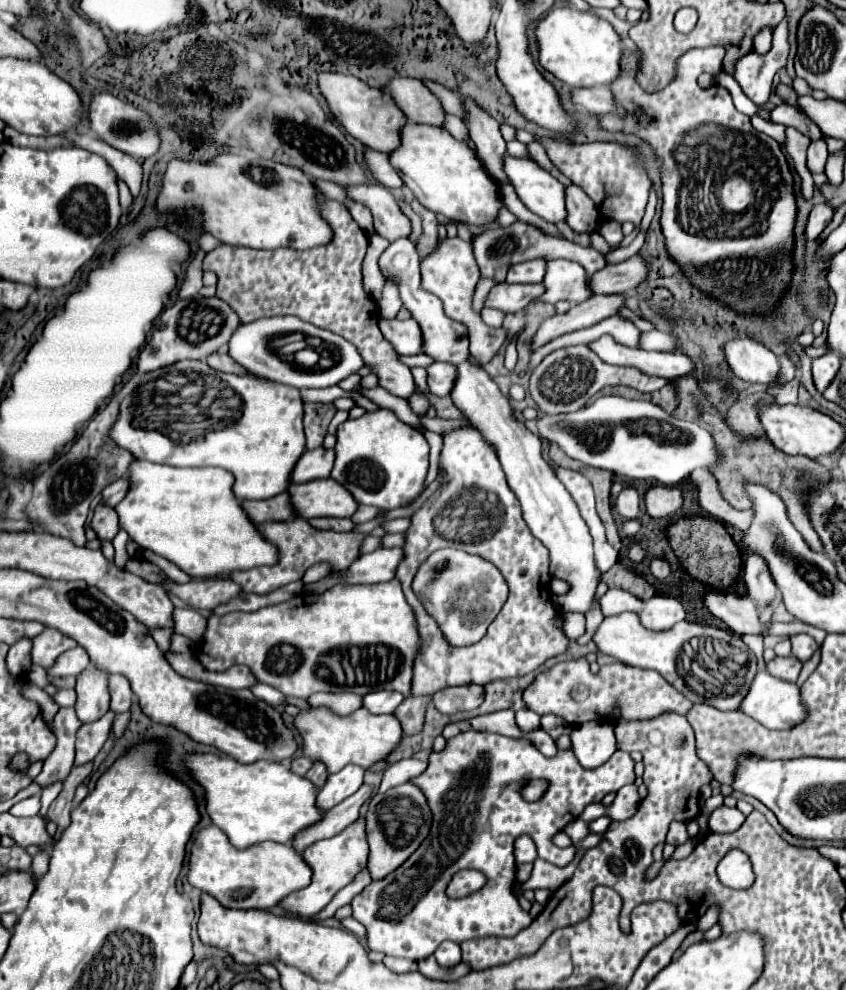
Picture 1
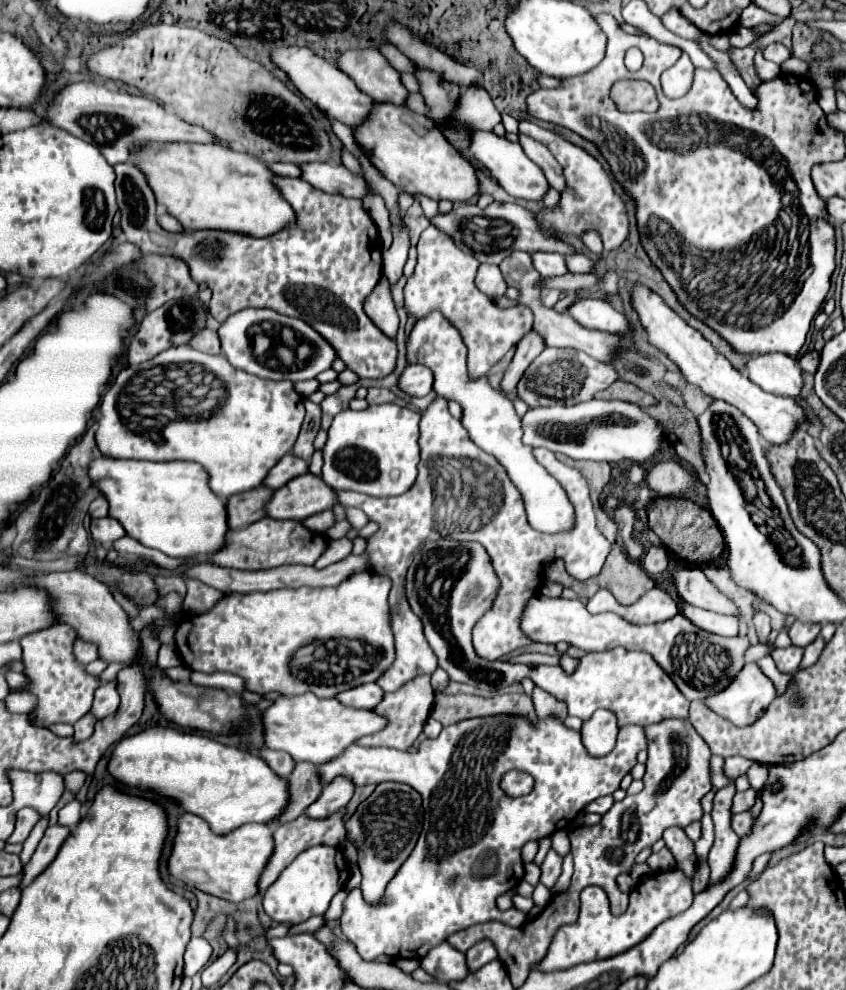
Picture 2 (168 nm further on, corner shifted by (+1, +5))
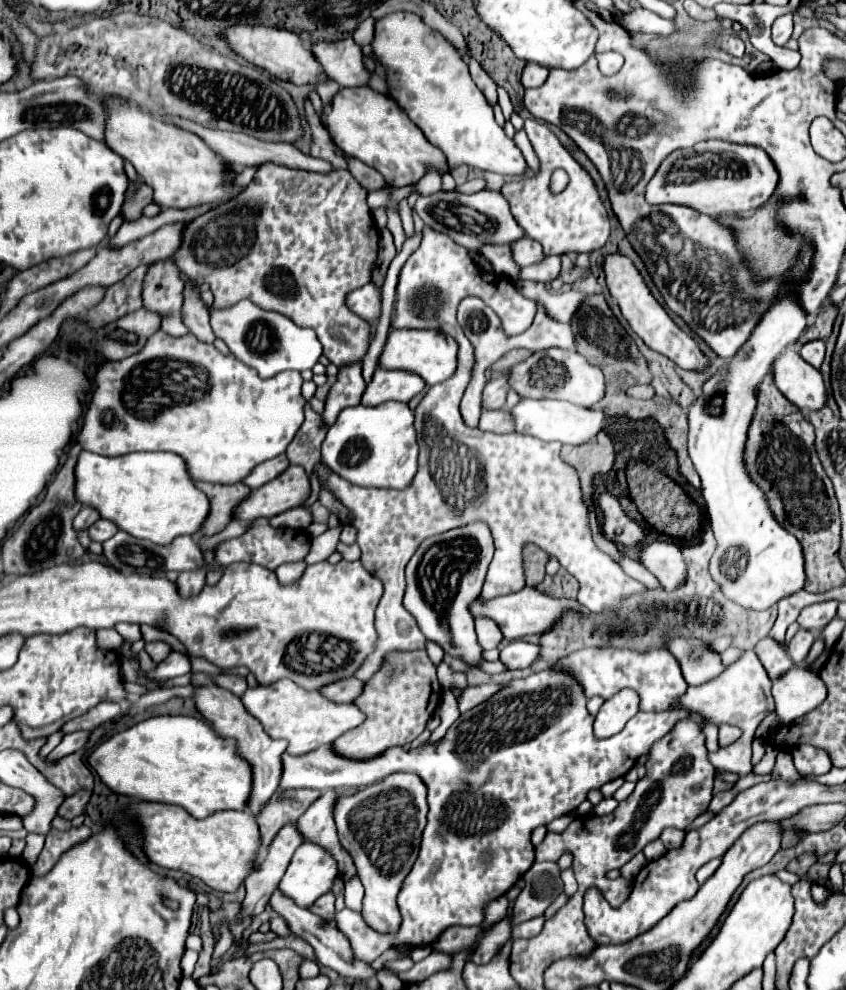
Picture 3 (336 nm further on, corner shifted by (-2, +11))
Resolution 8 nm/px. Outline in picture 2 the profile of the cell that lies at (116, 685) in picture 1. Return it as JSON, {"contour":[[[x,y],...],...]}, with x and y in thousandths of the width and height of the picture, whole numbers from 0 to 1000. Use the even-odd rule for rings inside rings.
{"contour":[[[137,687],[118,691],[118,695],[111,699],[111,711],[109,711],[109,721],[113,725],[125,725],[139,717],[142,703],[137,697]]]}

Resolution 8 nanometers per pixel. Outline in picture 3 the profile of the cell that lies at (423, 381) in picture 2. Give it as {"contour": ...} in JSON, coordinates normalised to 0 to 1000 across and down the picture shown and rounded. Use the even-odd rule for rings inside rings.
{"contour":[[[446,372],[441,378],[441,384],[434,388],[434,392],[429,396],[427,408],[448,410],[460,404],[483,406],[500,392],[502,392],[502,388],[500,388],[500,384],[495,384],[495,380],[488,380],[483,376],[472,376],[472,374]]]}

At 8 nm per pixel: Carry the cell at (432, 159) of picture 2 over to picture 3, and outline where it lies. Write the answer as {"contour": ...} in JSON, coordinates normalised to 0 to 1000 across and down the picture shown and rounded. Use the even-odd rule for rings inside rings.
{"contour":[[[434,87],[403,89],[391,99],[391,103],[382,107],[377,121],[387,129],[396,147],[450,174],[453,180],[467,190],[495,184],[500,180],[502,166],[526,166],[524,156],[512,145],[505,145],[505,139],[486,121],[481,121],[481,115],[469,109],[460,97],[448,95]]]}

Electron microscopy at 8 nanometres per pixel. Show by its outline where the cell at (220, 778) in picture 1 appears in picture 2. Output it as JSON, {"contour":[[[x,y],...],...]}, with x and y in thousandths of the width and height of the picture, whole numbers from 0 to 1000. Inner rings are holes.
{"contour":[[[175,735],[161,743],[147,745],[135,756],[128,778],[137,788],[147,792],[177,796],[191,804],[206,806],[220,820],[248,830],[248,836],[260,844],[277,840],[286,832],[324,832],[343,810],[340,788],[331,786],[307,764],[277,754],[265,754],[239,741],[210,739],[206,735]]]}

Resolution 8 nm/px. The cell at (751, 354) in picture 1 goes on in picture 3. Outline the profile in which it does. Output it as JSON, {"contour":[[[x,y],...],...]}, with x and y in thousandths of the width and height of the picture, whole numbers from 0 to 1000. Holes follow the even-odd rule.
{"contour":[[[944,342],[935,346],[914,368],[916,390],[947,414],[970,414],[978,408],[978,392],[966,372],[946,360]]]}

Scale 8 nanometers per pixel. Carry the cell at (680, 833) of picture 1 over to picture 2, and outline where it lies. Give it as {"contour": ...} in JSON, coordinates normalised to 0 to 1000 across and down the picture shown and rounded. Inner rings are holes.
{"contour":[[[801,834],[785,838],[785,848],[787,848],[787,855],[794,859],[794,863],[799,865],[799,871],[801,871],[804,879],[813,887],[818,887],[820,881],[823,881],[823,871],[818,871],[818,869],[823,869],[820,867],[820,851]]]}

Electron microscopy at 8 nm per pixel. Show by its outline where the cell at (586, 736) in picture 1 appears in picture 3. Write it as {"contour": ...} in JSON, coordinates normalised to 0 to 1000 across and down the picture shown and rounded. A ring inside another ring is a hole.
{"contour":[[[736,697],[722,703],[703,725],[703,743],[717,745],[732,741],[736,733],[755,719],[755,701],[751,697]]]}

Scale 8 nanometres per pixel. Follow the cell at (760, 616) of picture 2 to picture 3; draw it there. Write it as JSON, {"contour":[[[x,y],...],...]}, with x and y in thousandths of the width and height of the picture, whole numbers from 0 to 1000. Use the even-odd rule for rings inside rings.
{"contour":[[[902,644],[892,653],[892,661],[897,663],[897,667],[900,667],[900,671],[907,677],[907,681],[909,681],[911,687],[918,687],[921,683],[926,683],[937,673],[937,667],[930,663],[928,655],[921,653],[911,644]]]}

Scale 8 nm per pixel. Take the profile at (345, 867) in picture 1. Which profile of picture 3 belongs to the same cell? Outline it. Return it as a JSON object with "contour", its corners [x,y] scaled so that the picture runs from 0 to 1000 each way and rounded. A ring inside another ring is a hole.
{"contour":[[[356,853],[346,863],[330,897],[349,909],[349,913],[363,917],[379,903],[389,901],[398,885],[398,873],[391,863],[375,853]]]}

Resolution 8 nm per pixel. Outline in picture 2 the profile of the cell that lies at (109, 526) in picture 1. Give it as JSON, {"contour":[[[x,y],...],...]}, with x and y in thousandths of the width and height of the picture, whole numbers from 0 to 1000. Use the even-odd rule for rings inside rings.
{"contour":[[[125,521],[125,523],[111,523],[109,529],[106,529],[106,537],[109,537],[109,543],[113,547],[121,547],[121,549],[130,549],[132,545],[137,543],[144,543],[147,541],[147,533],[142,531],[142,527],[132,521]]]}

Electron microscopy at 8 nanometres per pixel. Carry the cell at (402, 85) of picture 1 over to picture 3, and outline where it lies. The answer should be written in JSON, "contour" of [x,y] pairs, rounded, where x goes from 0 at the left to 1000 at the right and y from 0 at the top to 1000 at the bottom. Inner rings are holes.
{"contour":[[[415,38],[370,44],[368,53],[384,71],[384,75],[391,81],[401,83],[405,89],[420,89],[434,85],[436,73],[429,67],[427,48]]]}

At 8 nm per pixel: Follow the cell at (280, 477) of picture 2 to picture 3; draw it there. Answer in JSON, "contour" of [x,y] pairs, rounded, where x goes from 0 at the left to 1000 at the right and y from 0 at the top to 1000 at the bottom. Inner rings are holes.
{"contour":[[[337,459],[325,461],[325,463],[320,463],[320,465],[306,469],[301,475],[297,475],[297,479],[294,479],[292,483],[287,483],[287,489],[294,491],[297,495],[301,495],[301,493],[320,487],[323,483],[327,483],[339,471],[342,471],[342,469],[339,469],[339,461],[337,461]]]}

